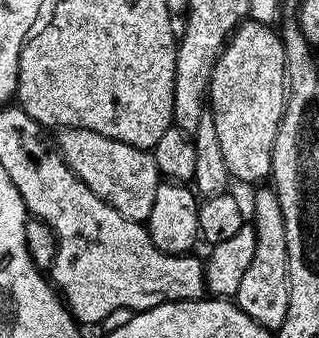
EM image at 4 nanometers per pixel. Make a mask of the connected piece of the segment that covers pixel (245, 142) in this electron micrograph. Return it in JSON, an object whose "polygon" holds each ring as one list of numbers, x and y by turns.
{"polygon":[[250,18,243,21,231,34,219,55,211,75,209,89,209,115,217,126,217,142,221,142,221,155,232,177,247,184,258,185,271,175,273,142,277,138,283,110,287,107,287,60,282,35,269,24,259,24]]}

